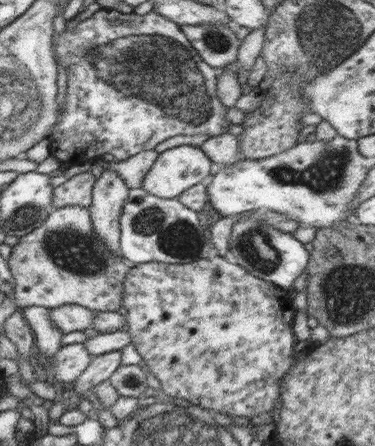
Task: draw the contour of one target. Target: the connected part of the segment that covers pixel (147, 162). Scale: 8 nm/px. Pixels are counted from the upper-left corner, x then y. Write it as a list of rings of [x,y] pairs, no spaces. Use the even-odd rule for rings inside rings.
[[[145,150],[137,153],[133,157],[127,158],[124,163],[115,160],[108,162],[103,159],[100,159],[97,163],[122,176],[127,187],[131,189],[141,187],[145,174],[151,169],[157,156],[157,151]]]

